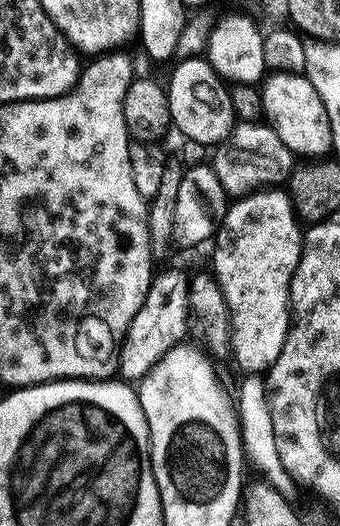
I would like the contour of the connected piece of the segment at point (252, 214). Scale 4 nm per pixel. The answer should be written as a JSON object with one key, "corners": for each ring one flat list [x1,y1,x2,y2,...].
{"corners":[[266,187,258,189,251,193,246,193,244,197,238,197,230,204,229,210,225,212,225,217,217,227,215,234,215,242,217,246,213,249,213,269,212,276,217,278,217,286,223,291,223,299,229,308,229,328,232,329,232,360,237,360,237,365,249,375,264,374,275,363,275,359,279,359,279,351,283,351,283,343,287,339,287,331,289,330,289,322,291,314,289,311,289,292,291,291,291,279,295,275,295,271,299,267,299,259,301,258,301,243,303,240,303,225,299,220,292,197,284,188]]}

